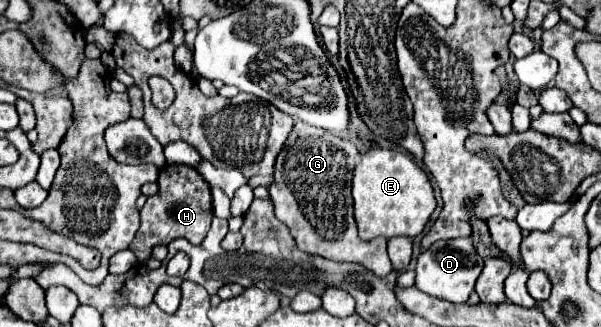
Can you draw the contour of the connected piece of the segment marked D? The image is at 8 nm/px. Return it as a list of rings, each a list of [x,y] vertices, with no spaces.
[[[469,237],[437,241],[435,245],[431,245],[427,251],[423,251],[417,257],[415,287],[433,295],[433,297],[451,301],[451,303],[467,303],[469,295],[475,289],[475,281],[477,281],[481,269],[483,269],[483,257],[479,257],[475,247],[471,245]]]

